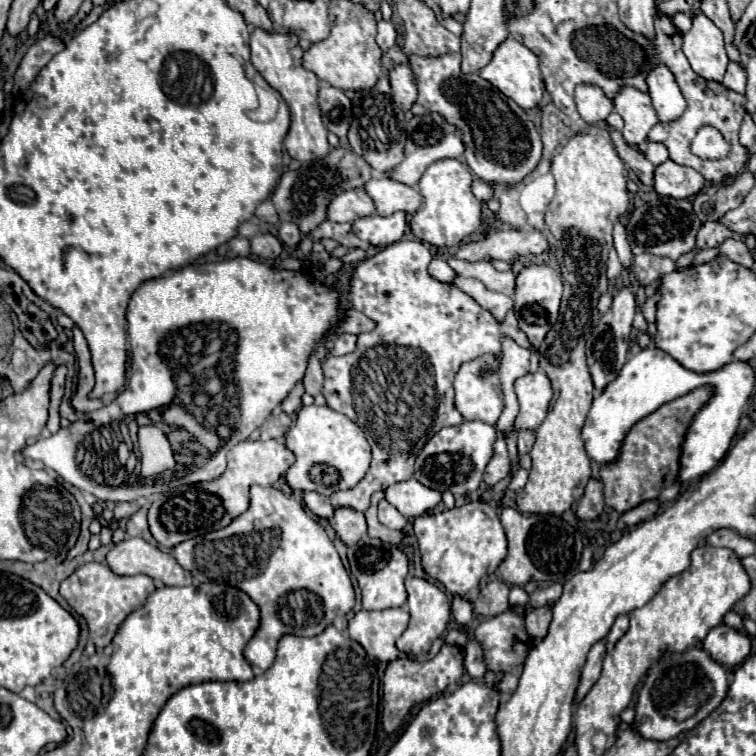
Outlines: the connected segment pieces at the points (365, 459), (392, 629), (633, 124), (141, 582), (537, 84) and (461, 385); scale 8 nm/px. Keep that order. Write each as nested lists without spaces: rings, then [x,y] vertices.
[[[316,404],[298,410],[292,428],[286,432],[286,446],[296,454],[296,462],[284,474],[290,488],[302,492],[314,490],[324,496],[356,486],[368,472],[372,460],[370,444],[362,428],[346,414]]]
[[[386,608],[378,612],[360,610],[348,622],[348,634],[378,660],[392,662],[396,658],[408,658],[396,648],[398,636],[408,628],[408,618],[406,608]]]
[[[622,88],[614,98],[614,108],[624,118],[622,136],[630,146],[640,146],[642,142],[646,142],[648,130],[658,124],[650,96],[634,88]]]
[[[88,562],[80,566],[72,576],[68,576],[60,586],[60,596],[88,622],[88,634],[90,640],[98,650],[110,644],[114,638],[118,626],[124,622],[124,618],[134,612],[136,608],[144,606],[146,598],[156,590],[154,580],[144,574],[136,576],[118,576],[114,574],[106,564],[100,562]]]
[[[506,38],[496,48],[490,64],[486,64],[478,74],[484,80],[488,80],[494,88],[498,88],[504,96],[514,100],[524,110],[536,108],[538,102],[542,100],[544,82],[542,82],[542,74],[540,74],[540,60],[538,60],[538,56],[532,50],[528,50],[522,42],[516,42],[514,38]]]
[[[482,356],[474,362],[466,362],[460,366],[456,378],[454,378],[454,390],[456,390],[456,408],[464,416],[464,420],[480,420],[486,424],[496,424],[502,410],[504,410],[504,394],[500,388],[498,378],[498,362],[494,356]]]

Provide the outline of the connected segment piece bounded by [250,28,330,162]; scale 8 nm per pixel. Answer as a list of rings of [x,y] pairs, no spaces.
[[[256,28],[250,38],[250,62],[252,66],[262,74],[262,78],[280,92],[284,102],[290,106],[292,124],[288,130],[288,136],[284,140],[284,146],[288,154],[298,162],[314,160],[316,156],[326,156],[330,152],[330,144],[326,140],[326,126],[322,124],[320,106],[318,106],[318,76],[302,66],[304,50],[298,44],[296,34],[278,34],[278,32],[264,32]]]

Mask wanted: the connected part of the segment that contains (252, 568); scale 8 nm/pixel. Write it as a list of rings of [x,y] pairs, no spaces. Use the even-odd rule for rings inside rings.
[[[254,484],[254,486],[250,488],[250,508],[248,508],[242,516],[238,516],[236,520],[232,520],[232,522],[230,522],[226,528],[222,528],[222,530],[210,532],[208,536],[196,536],[196,538],[192,538],[192,540],[186,540],[186,542],[178,544],[176,548],[172,548],[172,552],[174,552],[174,558],[178,560],[178,564],[180,564],[182,568],[186,568],[186,570],[194,576],[194,582],[220,582],[220,578],[222,578],[226,584],[230,584],[230,586],[234,586],[234,588],[240,588],[242,592],[246,592],[246,594],[254,600],[254,604],[260,608],[260,626],[258,626],[256,634],[252,636],[252,640],[246,644],[246,648],[244,648],[244,658],[246,658],[252,666],[258,666],[258,668],[262,668],[262,670],[268,670],[268,668],[272,666],[274,656],[276,656],[276,644],[278,644],[278,640],[280,640],[284,634],[294,634],[294,636],[318,636],[320,632],[324,632],[326,626],[332,624],[332,620],[334,620],[336,616],[348,614],[348,612],[352,610],[352,606],[354,606],[354,588],[352,588],[350,576],[346,574],[346,570],[344,570],[344,566],[342,566],[342,560],[340,560],[340,556],[338,556],[334,544],[332,544],[330,538],[326,536],[324,528],[322,528],[316,520],[312,520],[312,518],[306,514],[306,510],[302,508],[302,504],[298,504],[296,500],[284,496],[280,490],[276,490],[276,488],[272,488],[272,486],[270,486],[270,488],[262,488],[262,486]]]

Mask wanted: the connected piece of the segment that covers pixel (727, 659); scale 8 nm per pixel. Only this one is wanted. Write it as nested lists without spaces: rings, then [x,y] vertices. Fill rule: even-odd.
[[[720,624],[712,628],[702,642],[702,648],[722,666],[738,666],[744,662],[744,658],[750,652],[750,640],[744,632],[738,632],[734,628],[728,628],[726,624]]]

